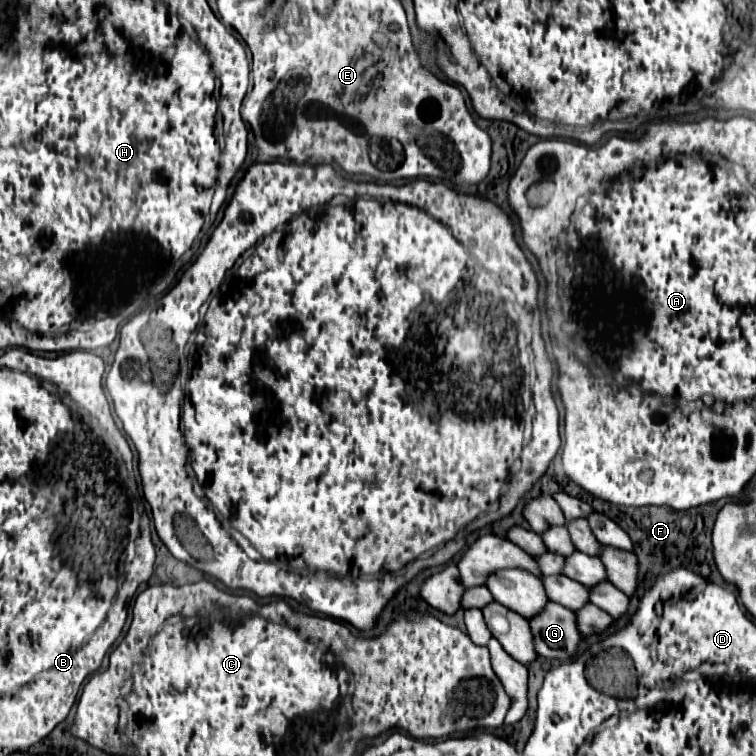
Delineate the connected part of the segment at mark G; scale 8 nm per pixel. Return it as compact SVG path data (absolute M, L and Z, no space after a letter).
M548 603L538 615L530 619L534 649L546 659L572 659L580 643L576 629L576 615L558 603Z

